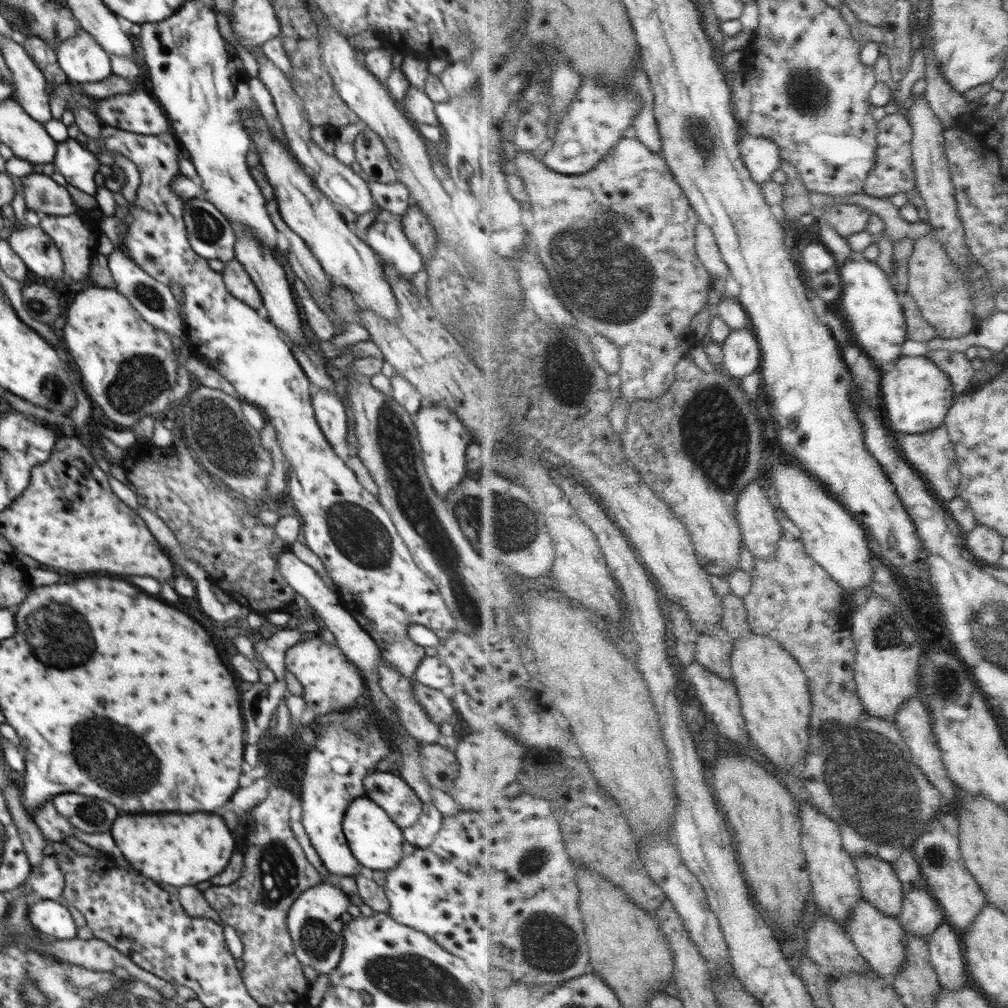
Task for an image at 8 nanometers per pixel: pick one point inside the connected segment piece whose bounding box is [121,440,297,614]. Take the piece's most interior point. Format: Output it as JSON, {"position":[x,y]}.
{"position":[216,528]}

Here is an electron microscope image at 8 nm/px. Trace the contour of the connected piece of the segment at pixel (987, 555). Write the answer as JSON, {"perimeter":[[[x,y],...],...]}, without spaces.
{"perimeter":[[[977,523],[973,532],[964,536],[966,549],[984,564],[998,565],[1003,553],[1003,536],[993,528]]]}

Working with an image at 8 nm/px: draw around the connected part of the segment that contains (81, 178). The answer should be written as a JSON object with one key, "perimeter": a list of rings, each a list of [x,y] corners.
{"perimeter":[[[68,137],[64,142],[57,143],[56,156],[52,163],[68,183],[92,196],[98,192],[94,176],[99,172],[100,164],[96,154],[80,145],[76,139]]]}

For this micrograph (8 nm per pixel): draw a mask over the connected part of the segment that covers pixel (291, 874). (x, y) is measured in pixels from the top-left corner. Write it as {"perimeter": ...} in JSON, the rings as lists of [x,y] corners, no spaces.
{"perimeter":[[[269,788],[266,798],[259,802],[254,809],[241,823],[245,826],[244,837],[242,837],[242,850],[247,850],[242,854],[243,872],[241,878],[230,886],[212,885],[205,892],[204,898],[218,912],[222,923],[229,924],[234,928],[243,944],[244,967],[241,969],[241,977],[244,984],[248,986],[246,990],[250,996],[263,1007],[271,1007],[275,998],[283,1004],[285,1002],[295,1003],[300,997],[307,997],[310,981],[305,977],[303,966],[298,962],[294,952],[293,942],[287,929],[287,914],[292,903],[304,893],[304,891],[321,884],[323,877],[318,870],[310,864],[304,855],[304,851],[294,833],[289,826],[290,809],[292,800],[295,797],[292,792],[284,788]]]}

